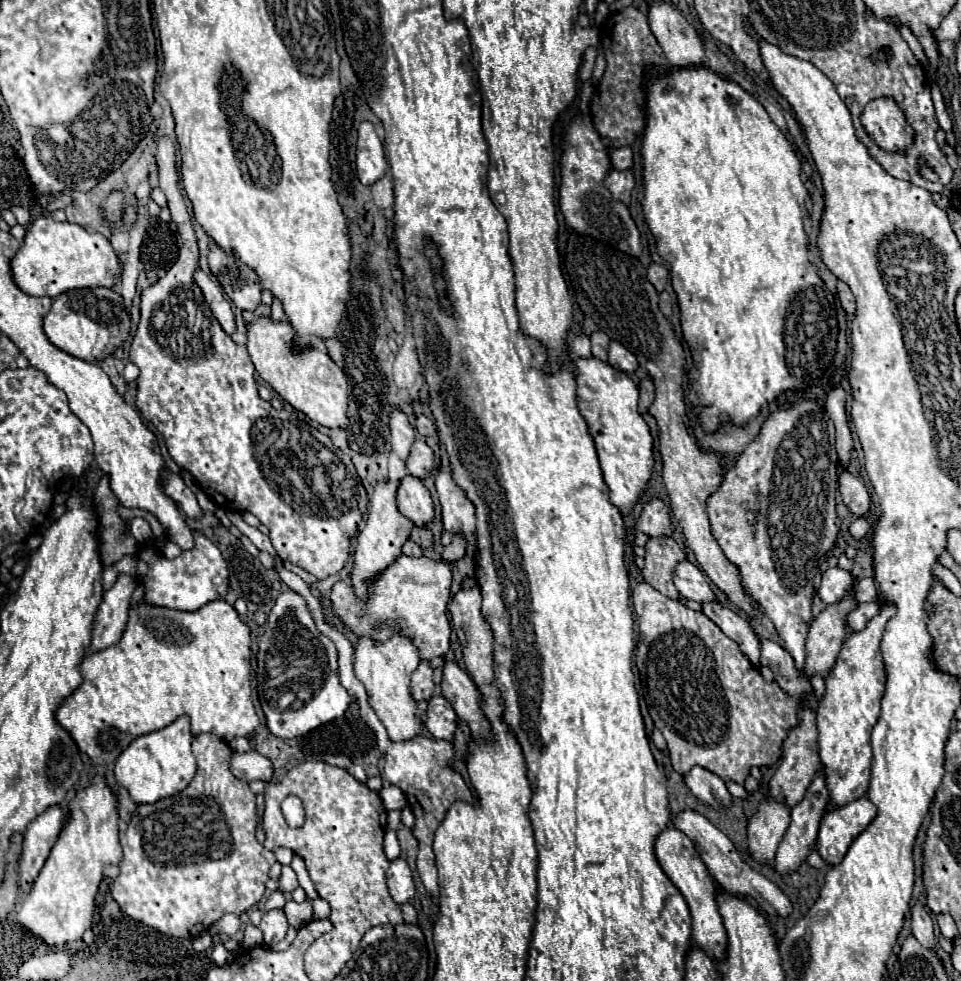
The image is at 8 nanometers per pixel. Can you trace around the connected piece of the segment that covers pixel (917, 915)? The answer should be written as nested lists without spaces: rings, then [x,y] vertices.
[[[917,902],[917,904],[911,908],[911,932],[913,932],[913,936],[915,936],[923,946],[927,946],[927,948],[931,948],[931,950],[935,950],[935,944],[937,944],[937,940],[935,940],[935,930],[933,930],[933,928],[935,928],[935,926],[933,926],[933,918],[931,918],[927,906],[923,906],[923,904]]]

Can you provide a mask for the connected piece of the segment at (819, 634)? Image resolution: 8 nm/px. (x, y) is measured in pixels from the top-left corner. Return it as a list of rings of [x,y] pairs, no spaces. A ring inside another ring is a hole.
[[[849,592],[841,602],[827,606],[809,626],[805,638],[805,676],[821,676],[823,680],[833,670],[841,644],[845,640],[845,618],[855,608],[855,598]]]

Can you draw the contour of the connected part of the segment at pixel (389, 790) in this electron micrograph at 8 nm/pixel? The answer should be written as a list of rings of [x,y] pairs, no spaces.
[[[385,786],[379,795],[386,809],[403,809],[408,805],[405,794],[397,786]]]

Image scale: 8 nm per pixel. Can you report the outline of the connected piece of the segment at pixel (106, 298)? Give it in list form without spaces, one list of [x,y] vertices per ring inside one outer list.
[[[81,288],[69,290],[53,298],[49,314],[43,318],[43,330],[53,346],[59,350],[87,360],[97,362],[117,350],[129,336],[131,322],[129,314],[123,308],[123,298],[113,288]]]

